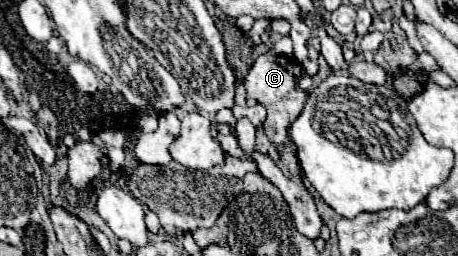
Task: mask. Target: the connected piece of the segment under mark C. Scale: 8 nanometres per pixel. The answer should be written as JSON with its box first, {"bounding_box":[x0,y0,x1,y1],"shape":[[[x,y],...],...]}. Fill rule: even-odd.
{"bounding_box":[245,55,309,181],"shape":[[[259,55],[257,61],[253,63],[253,67],[249,69],[247,77],[245,77],[245,87],[247,93],[251,97],[257,99],[257,103],[261,103],[267,109],[267,117],[263,121],[263,129],[271,141],[271,145],[277,149],[277,153],[281,155],[287,171],[291,173],[291,179],[299,181],[301,179],[301,165],[297,161],[297,149],[287,133],[291,121],[295,121],[295,117],[299,117],[299,113],[303,111],[309,95],[307,91],[301,91],[297,85],[303,77],[303,67],[291,57],[285,55]]]}

